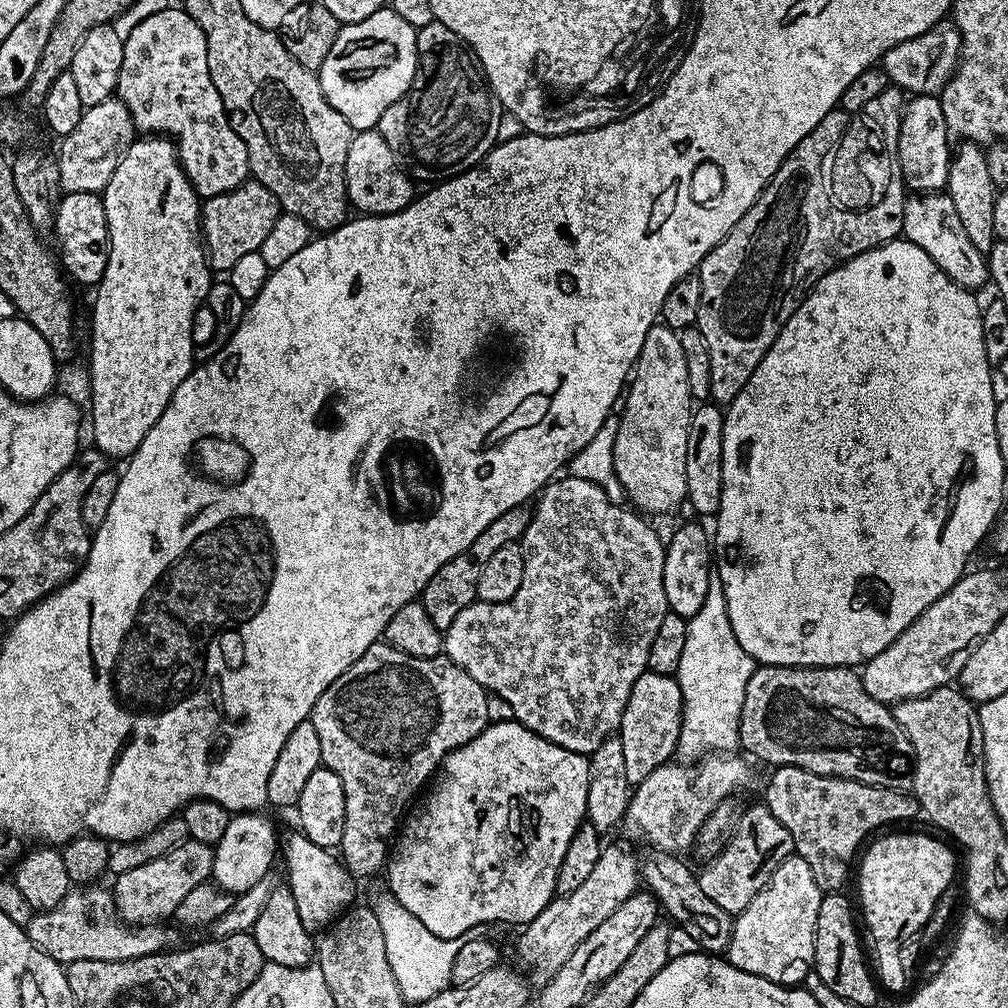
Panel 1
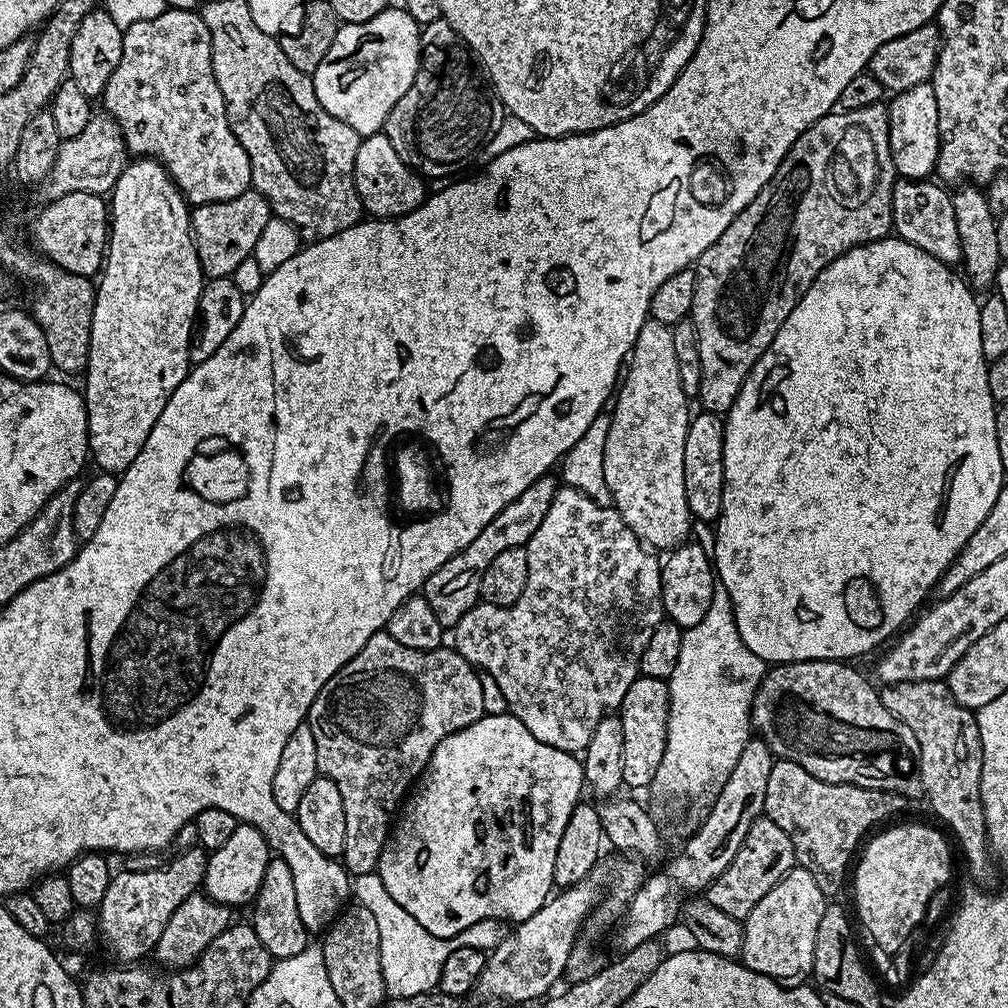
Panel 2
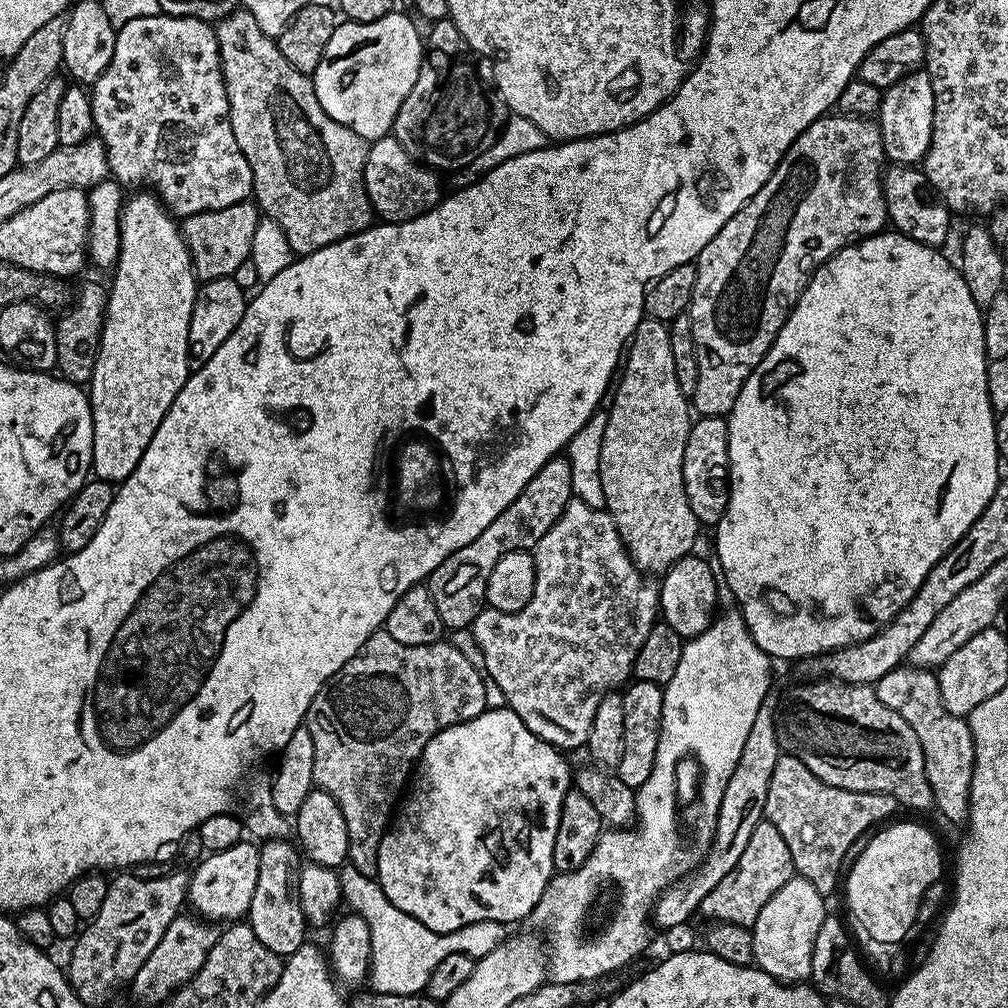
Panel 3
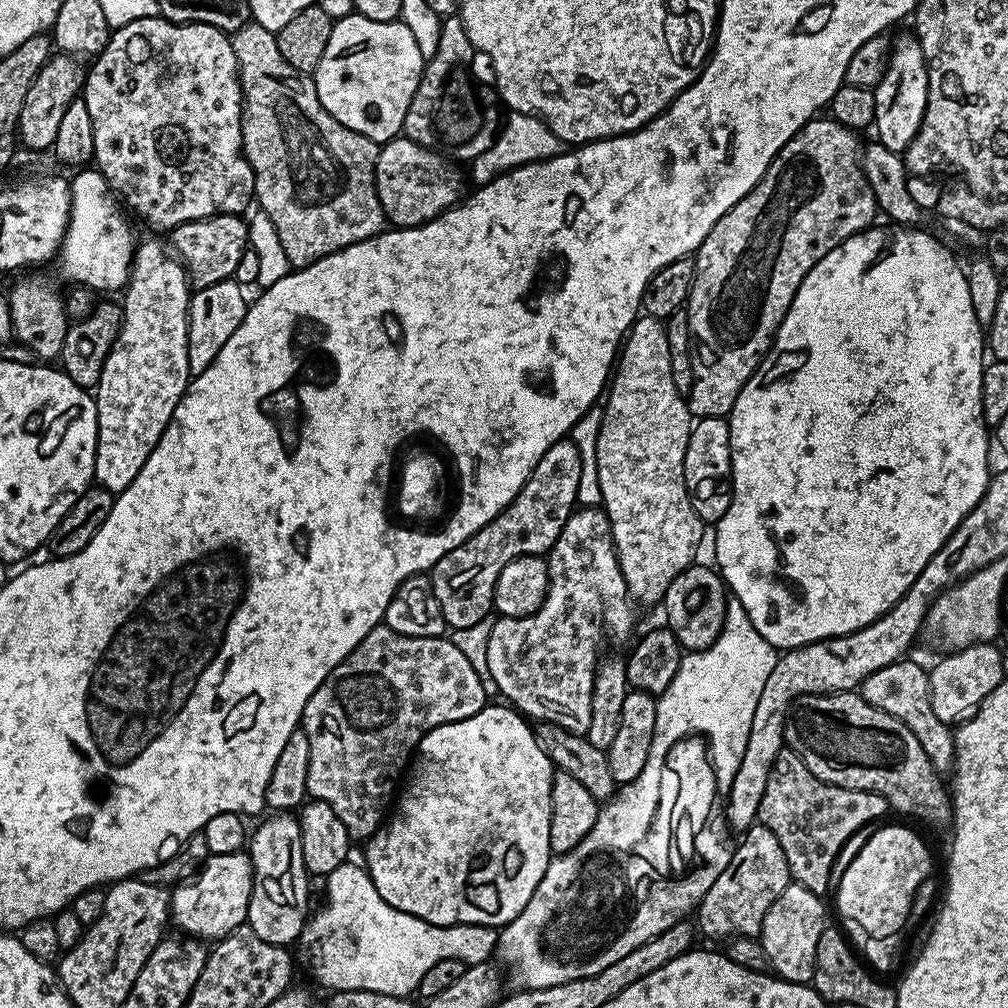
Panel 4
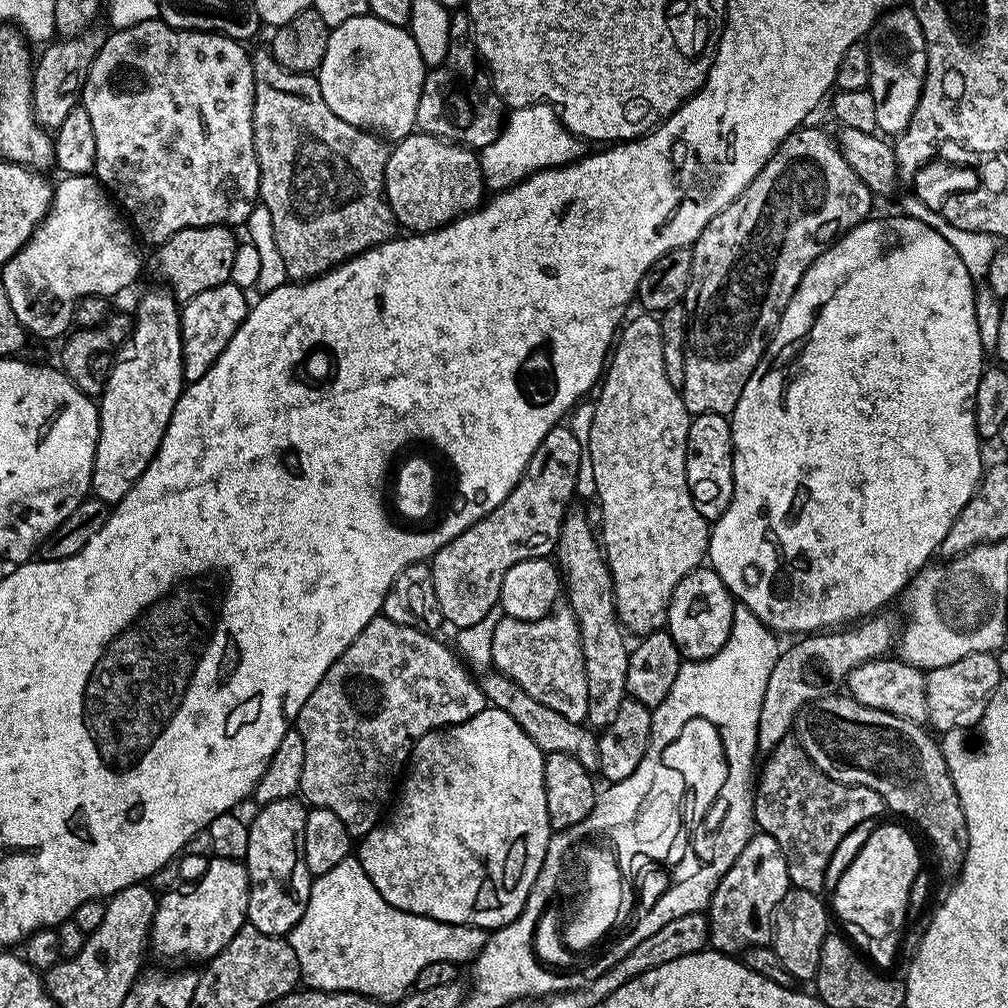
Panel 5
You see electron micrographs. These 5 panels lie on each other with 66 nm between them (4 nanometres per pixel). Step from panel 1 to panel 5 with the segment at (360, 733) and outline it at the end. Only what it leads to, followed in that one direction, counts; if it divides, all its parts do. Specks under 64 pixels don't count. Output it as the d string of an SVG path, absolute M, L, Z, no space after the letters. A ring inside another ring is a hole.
M383 614L374 617L364 627L362 634L358 634L358 638L354 638L354 642L350 642L350 646L345 652L332 663L330 670L326 670L322 682L318 682L314 694L310 694L310 698L306 698L302 710L296 715L294 728L295 731L302 734L302 742L306 745L306 766L302 766L302 782L300 783L299 795L311 807L325 808L326 810L331 810L334 814L338 814L342 826L346 826L346 830L354 838L364 837L370 829L381 823L382 817L393 799L394 789L397 787L398 781L401 779L402 773L405 771L411 757L412 747L415 746L416 742L424 737L427 732L435 732L474 718L486 706L484 692L478 683L477 677L469 671L465 661L452 648L453 653L442 641L436 639L440 638L426 632L414 630L410 626L402 626L398 622L390 622L390 618L386 618Z

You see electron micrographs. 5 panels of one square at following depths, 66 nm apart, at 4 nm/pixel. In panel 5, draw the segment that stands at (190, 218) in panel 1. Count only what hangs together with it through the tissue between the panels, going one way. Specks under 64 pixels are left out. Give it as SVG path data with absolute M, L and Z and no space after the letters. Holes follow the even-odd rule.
M161 290L161 292L148 292L140 300L141 312L137 314L136 320L131 325L132 332L132 353L125 360L120 360L112 368L112 373L107 373L106 379L102 384L102 391L98 397L98 411L100 414L100 437L96 443L96 453L94 454L94 470L92 471L92 490L91 495L95 499L106 502L109 506L119 504L122 498L126 498L126 494L130 494L130 490L134 486L134 482L138 482L138 478L142 478L142 474L146 470L146 466L150 466L150 462L154 458L154 454L160 449L162 438L166 434L166 426L170 422L170 418L174 414L174 406L178 402L181 392L186 387L184 371L182 370L182 338L180 337L180 308L178 301L171 292Z

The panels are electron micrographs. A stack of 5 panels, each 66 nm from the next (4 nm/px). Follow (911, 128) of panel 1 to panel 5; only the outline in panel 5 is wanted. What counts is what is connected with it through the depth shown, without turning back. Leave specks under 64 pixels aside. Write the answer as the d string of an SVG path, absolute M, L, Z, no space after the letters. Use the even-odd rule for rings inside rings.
M901 6L880 13L866 37L866 47L870 58L867 89L874 94L878 117L876 126L885 137L895 138L910 126L910 118L920 101L928 65L928 47L916 11L911 6Z

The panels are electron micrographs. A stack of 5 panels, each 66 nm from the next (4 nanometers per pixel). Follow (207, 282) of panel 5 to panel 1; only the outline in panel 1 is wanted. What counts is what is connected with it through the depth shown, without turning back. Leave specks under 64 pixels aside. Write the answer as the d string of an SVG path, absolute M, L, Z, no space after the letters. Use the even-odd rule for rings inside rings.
M247 179L234 190L207 197L200 210L200 232L208 267L213 273L226 274L246 254L260 251L266 234L282 215L280 203L254 179Z

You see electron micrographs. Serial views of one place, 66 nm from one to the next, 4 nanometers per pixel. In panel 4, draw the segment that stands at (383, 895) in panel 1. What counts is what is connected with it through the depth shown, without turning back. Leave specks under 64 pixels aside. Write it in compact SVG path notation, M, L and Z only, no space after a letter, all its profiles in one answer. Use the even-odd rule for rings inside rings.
M352 863L338 866L338 870L327 876L324 905L311 913L299 938L299 943L308 951L308 968L322 987L332 992L374 990L374 994L411 997L419 989L426 970L445 958L461 960L466 966L489 963L497 935L500 945L496 952L501 962L514 972L515 987L536 988L532 936L520 938L518 934L508 934L503 927L497 932L484 924L438 926L406 914L378 894L367 867Z

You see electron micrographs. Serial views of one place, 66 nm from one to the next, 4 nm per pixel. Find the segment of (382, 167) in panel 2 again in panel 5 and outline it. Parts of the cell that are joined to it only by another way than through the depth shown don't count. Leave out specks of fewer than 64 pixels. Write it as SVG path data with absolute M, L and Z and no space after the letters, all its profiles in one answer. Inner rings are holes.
M413 131L405 140L395 141L389 151L384 171L384 199L401 229L415 234L442 228L484 203L486 185L479 155L462 144Z

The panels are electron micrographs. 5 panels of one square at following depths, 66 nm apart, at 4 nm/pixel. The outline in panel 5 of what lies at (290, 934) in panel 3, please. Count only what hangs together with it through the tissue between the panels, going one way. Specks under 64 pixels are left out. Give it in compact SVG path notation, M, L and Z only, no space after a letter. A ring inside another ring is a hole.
M282 798L263 805L259 811L248 824L250 846L243 858L248 870L247 923L262 934L287 937L306 910L314 879L306 870L304 857L308 808L299 799Z

